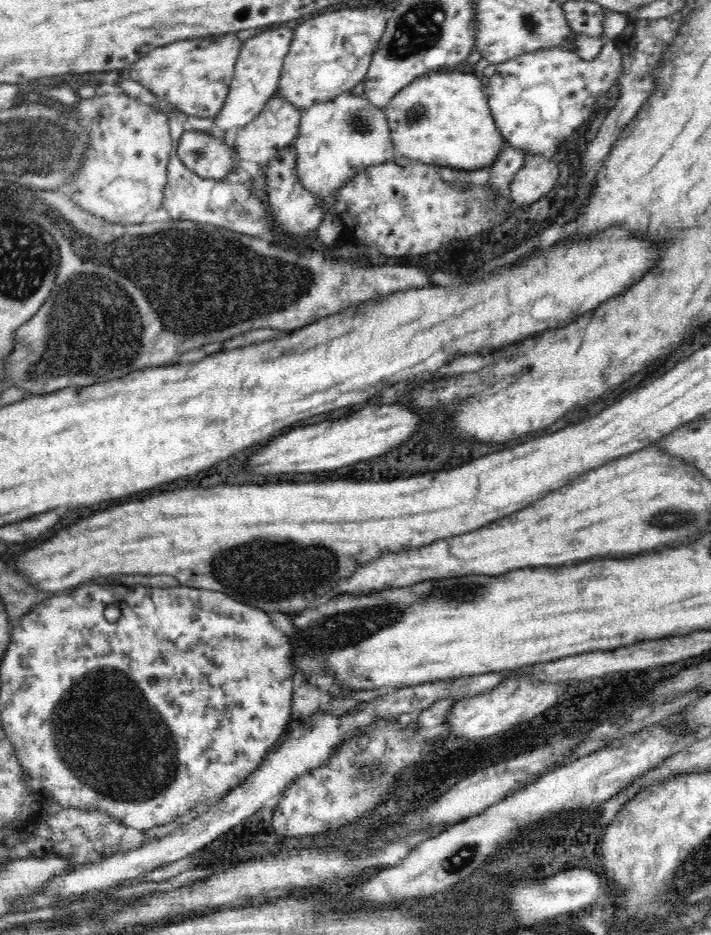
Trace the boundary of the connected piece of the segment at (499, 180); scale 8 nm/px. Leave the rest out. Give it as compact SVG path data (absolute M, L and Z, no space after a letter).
M509 146L496 157L490 168L491 178L488 181L488 185L494 193L506 199L509 198L510 182L525 163L525 156L522 150Z

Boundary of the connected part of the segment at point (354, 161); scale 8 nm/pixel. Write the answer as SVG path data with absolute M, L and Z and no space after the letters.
M350 91L302 111L294 145L300 184L318 198L324 212L333 207L335 194L345 180L359 170L394 161L394 144L385 111L372 105L365 96L352 95Z

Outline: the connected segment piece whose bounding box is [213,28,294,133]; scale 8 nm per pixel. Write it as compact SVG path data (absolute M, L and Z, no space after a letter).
M277 28L268 30L243 42L234 66L234 76L229 86L226 102L218 116L213 117L213 126L225 133L230 128L241 129L263 112L266 104L277 92L284 59L292 45L294 30Z

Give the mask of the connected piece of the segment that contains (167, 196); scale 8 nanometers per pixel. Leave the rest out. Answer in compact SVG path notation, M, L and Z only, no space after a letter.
M177 109L172 112L166 112L169 122L169 134L172 137L171 155L169 156L168 170L167 170L167 183L164 189L164 198L162 206L171 218L174 220L190 220L197 223L212 224L217 227L226 228L238 234L251 235L252 237L258 236L261 238L267 237L268 239L277 239L279 234L275 232L275 225L271 220L268 207L263 204L256 195L253 195L250 188L246 188L237 183L228 183L227 179L209 180L198 176L196 173L188 170L186 165L180 160L177 155L177 146L184 134L184 122L187 116Z

